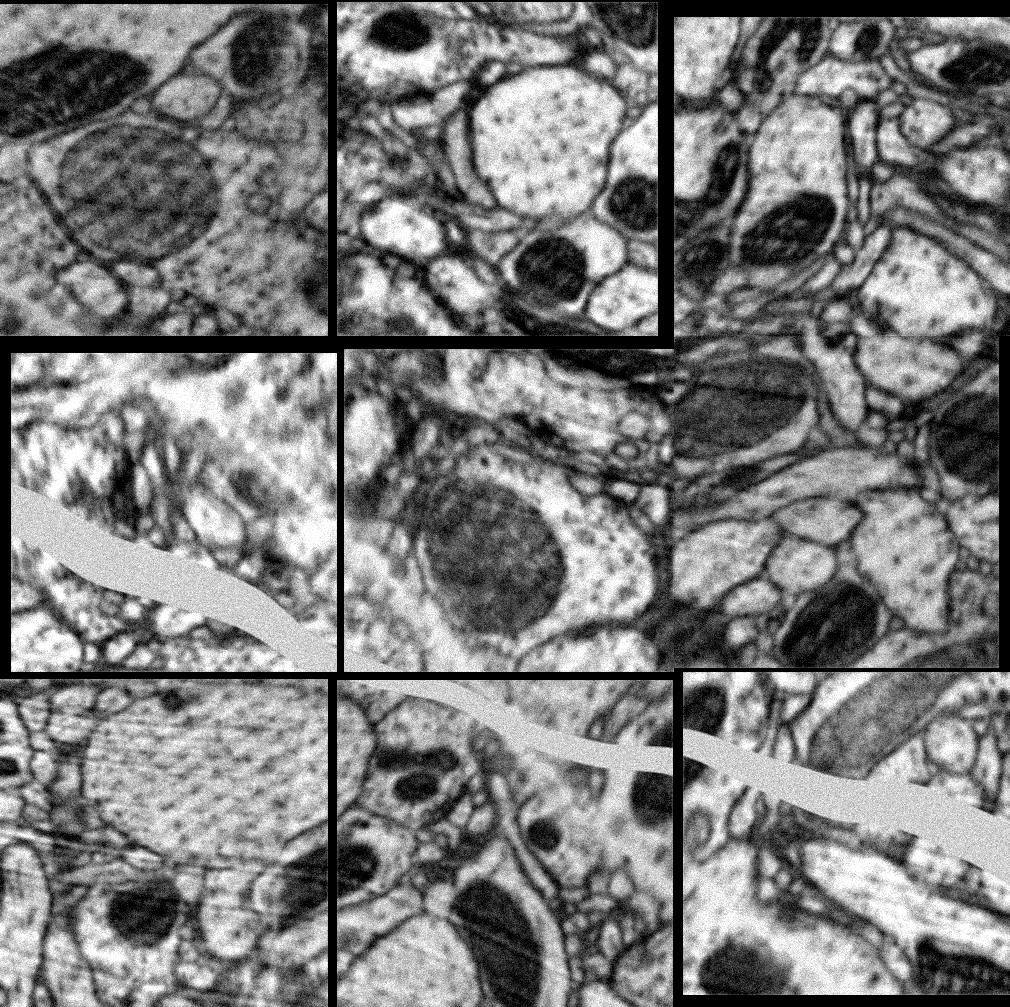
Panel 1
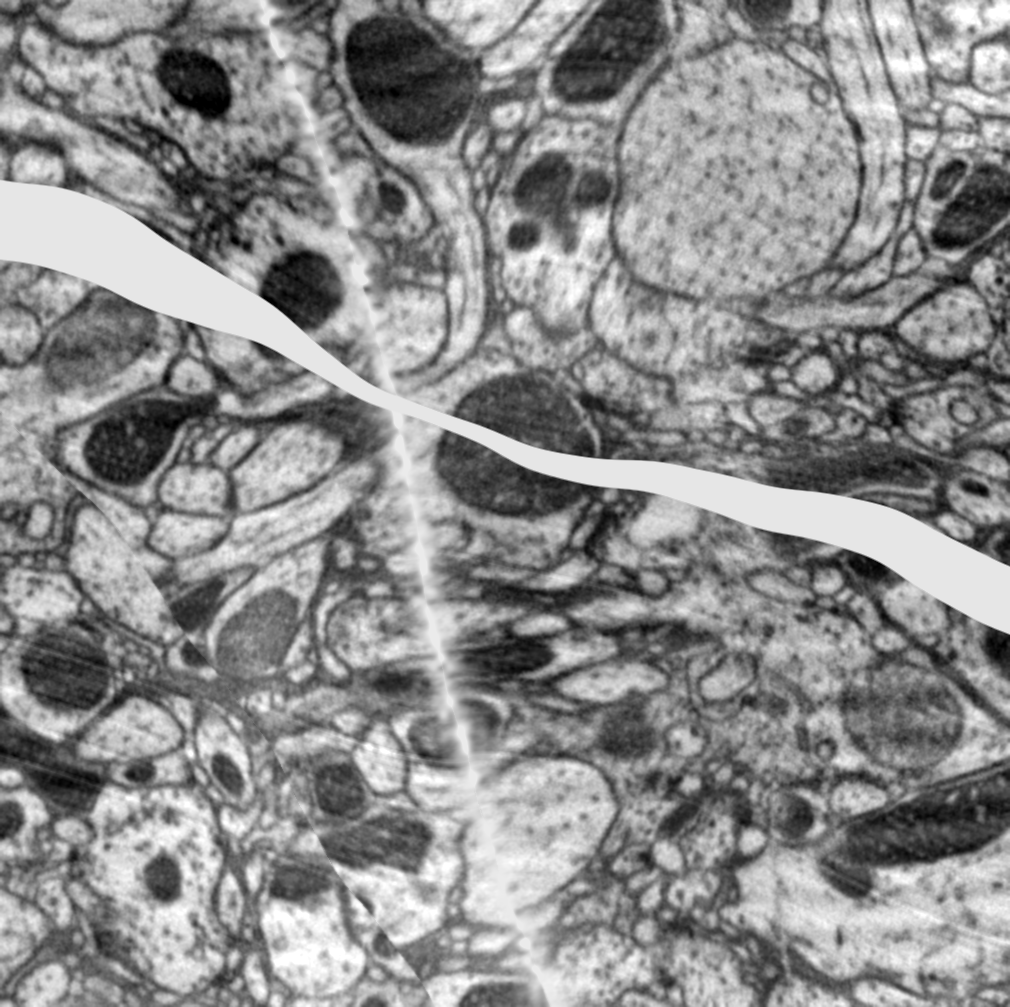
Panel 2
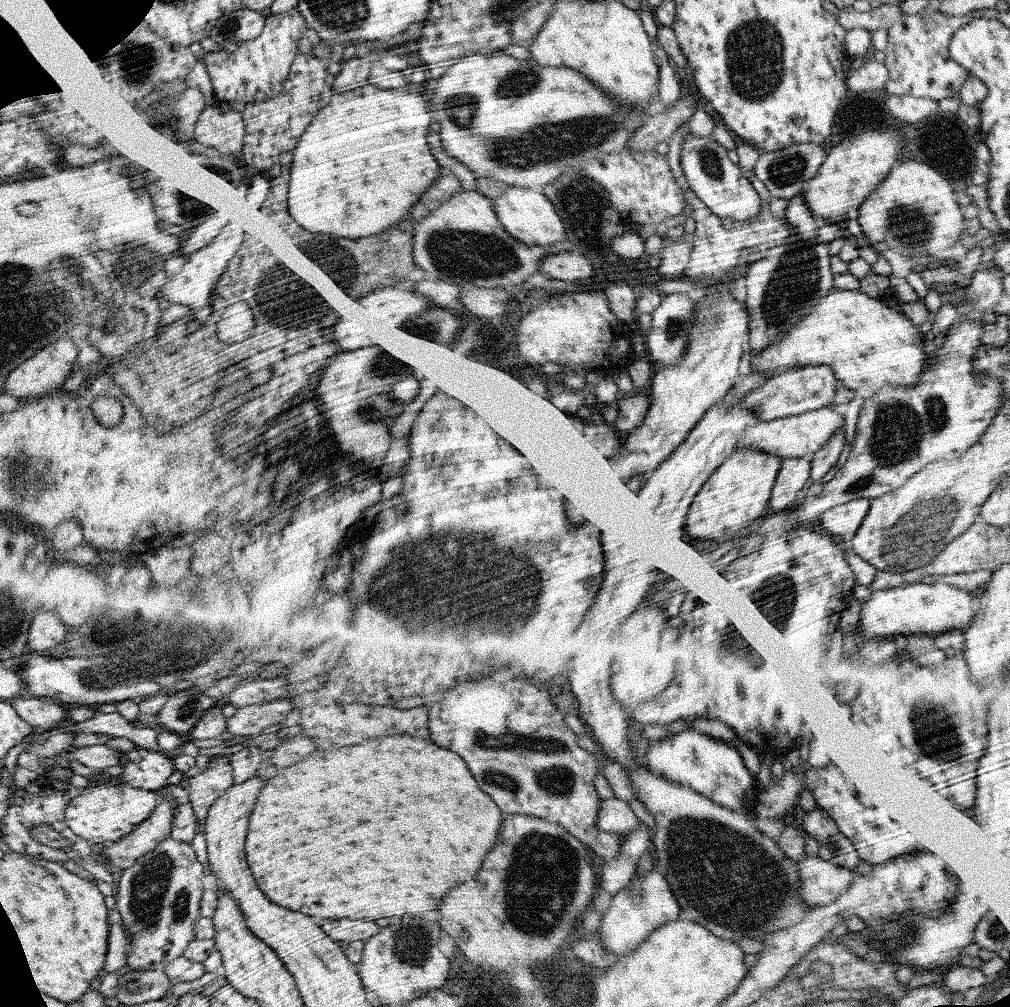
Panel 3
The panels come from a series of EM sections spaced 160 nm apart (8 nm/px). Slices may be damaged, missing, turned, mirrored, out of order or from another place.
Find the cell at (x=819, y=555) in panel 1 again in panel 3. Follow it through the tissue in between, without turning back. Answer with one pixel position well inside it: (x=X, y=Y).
(x=806, y=434)

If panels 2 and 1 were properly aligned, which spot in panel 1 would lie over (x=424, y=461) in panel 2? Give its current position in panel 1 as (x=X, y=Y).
(x=565, y=558)

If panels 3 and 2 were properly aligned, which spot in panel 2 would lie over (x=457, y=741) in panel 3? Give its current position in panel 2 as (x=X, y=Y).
(x=596, y=270)

